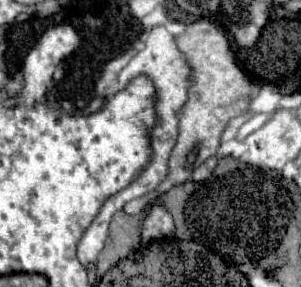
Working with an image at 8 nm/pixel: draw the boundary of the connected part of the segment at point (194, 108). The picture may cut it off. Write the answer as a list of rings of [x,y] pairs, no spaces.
[[[203,18],[189,24],[187,30],[177,36],[177,46],[193,68],[193,86],[189,88],[189,100],[183,106],[181,116],[179,116],[179,140],[169,160],[169,176],[161,182],[161,186],[155,192],[127,202],[127,206],[123,208],[127,214],[139,214],[141,210],[147,208],[147,204],[151,204],[163,192],[191,180],[193,168],[197,164],[201,166],[209,156],[217,154],[221,134],[225,126],[229,124],[229,120],[245,114],[249,110],[251,100],[263,88],[261,82],[253,80],[247,72],[241,70],[225,30],[211,20]]]

